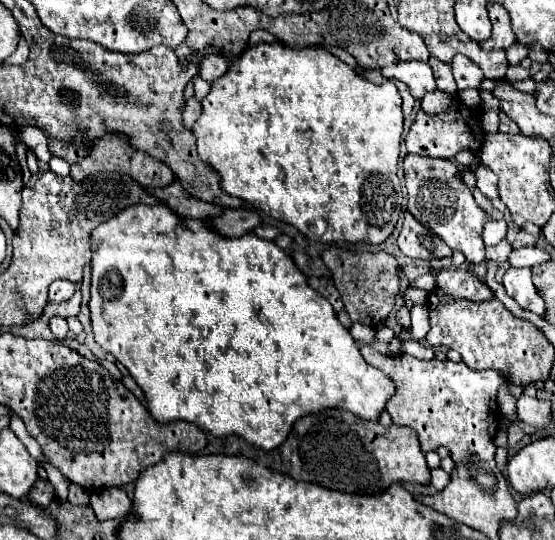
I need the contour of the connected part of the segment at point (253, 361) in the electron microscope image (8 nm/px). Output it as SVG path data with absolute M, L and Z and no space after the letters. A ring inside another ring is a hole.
M136 204L136 206L124 208L122 212L118 212L118 216L102 222L94 230L90 320L92 320L94 340L128 368L130 376L142 388L146 408L148 408L150 416L154 416L154 420L158 420L158 422L186 420L186 422L198 424L200 428L212 432L218 438L236 434L236 436L244 438L246 442L250 442L258 448L264 448L264 450L272 450L278 444L282 444L288 438L288 434L298 418L322 412L326 408L348 410L360 418L378 422L386 402L392 398L392 394L396 390L390 376L382 374L378 368L370 366L362 358L362 354L356 346L356 340L338 322L334 310L330 308L330 302L326 298L318 296L318 292L314 292L308 286L306 276L296 268L294 260L282 248L278 248L274 242L258 238L256 234L244 234L240 238L224 238L224 236L216 234L214 230L210 230L208 224L202 220L174 216L174 212L170 212L164 204L156 204L156 206Z

